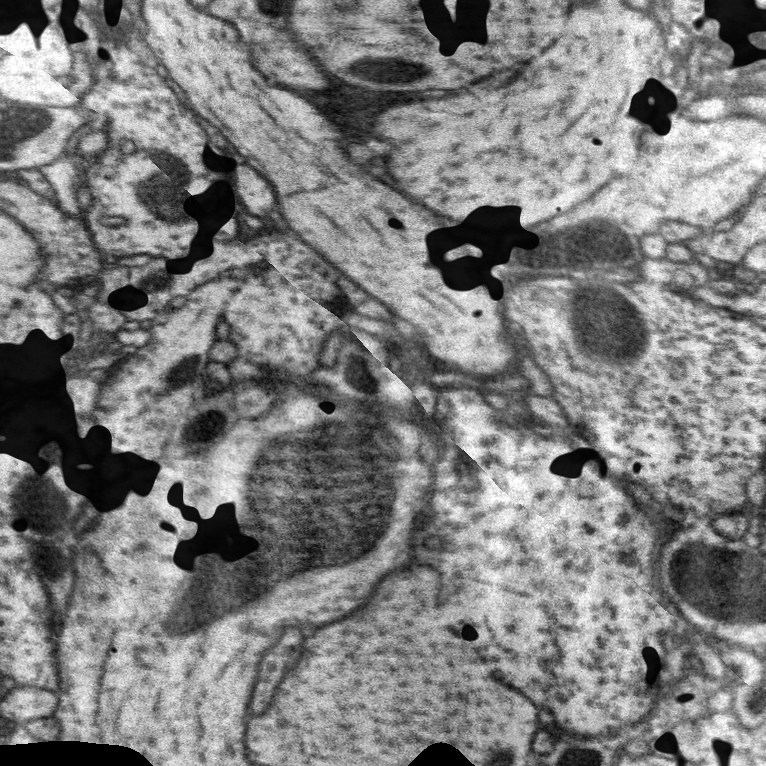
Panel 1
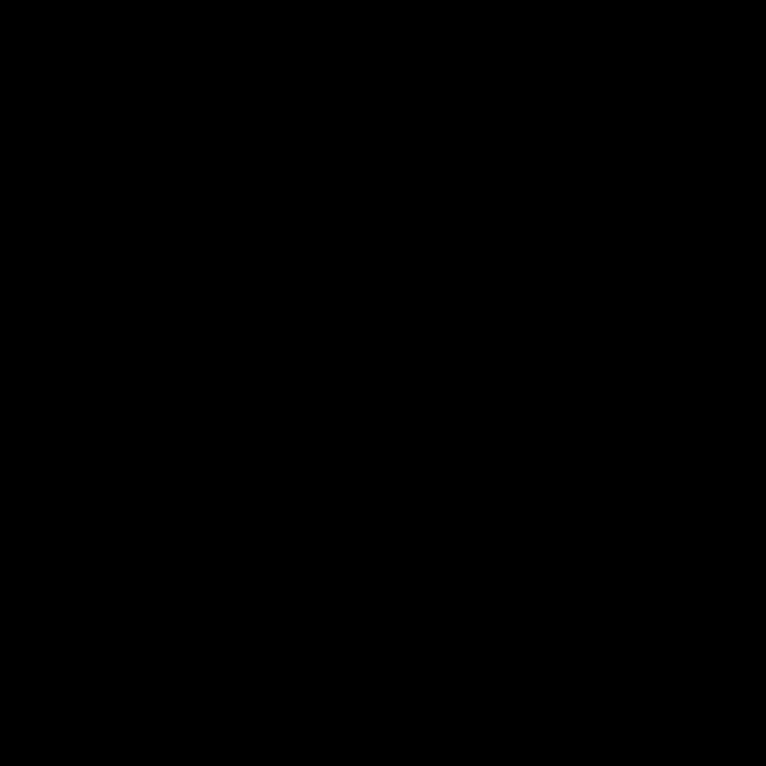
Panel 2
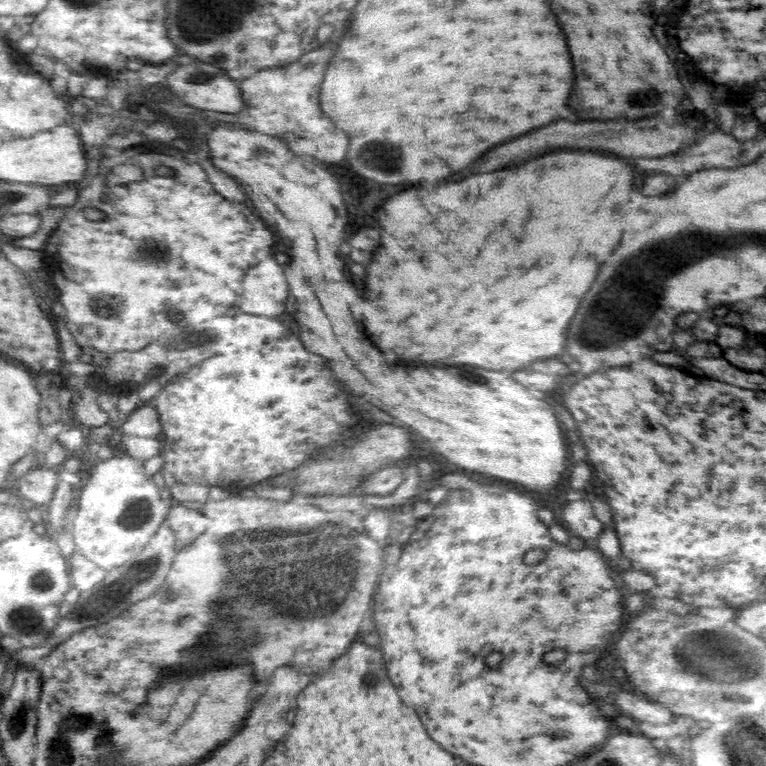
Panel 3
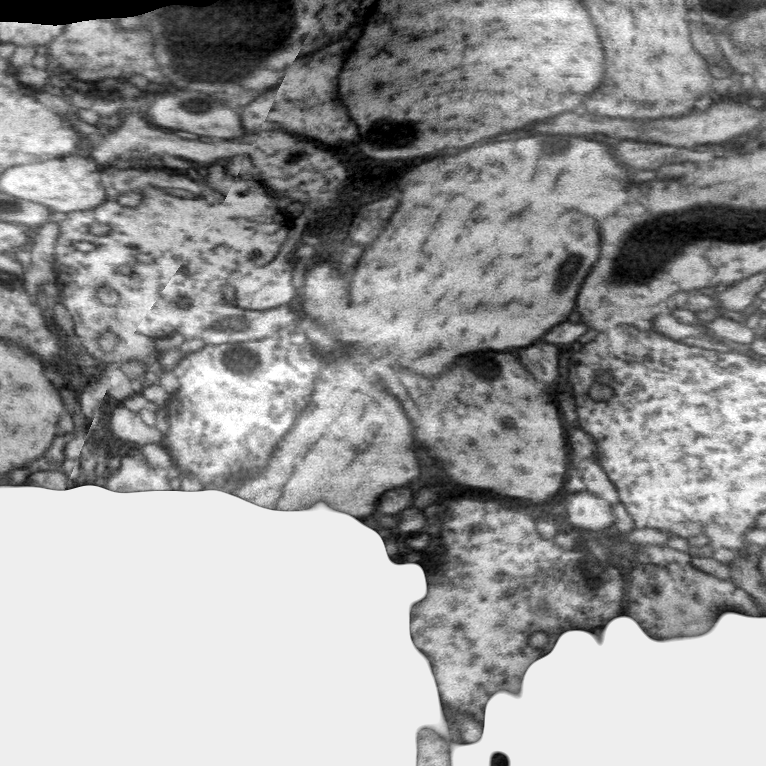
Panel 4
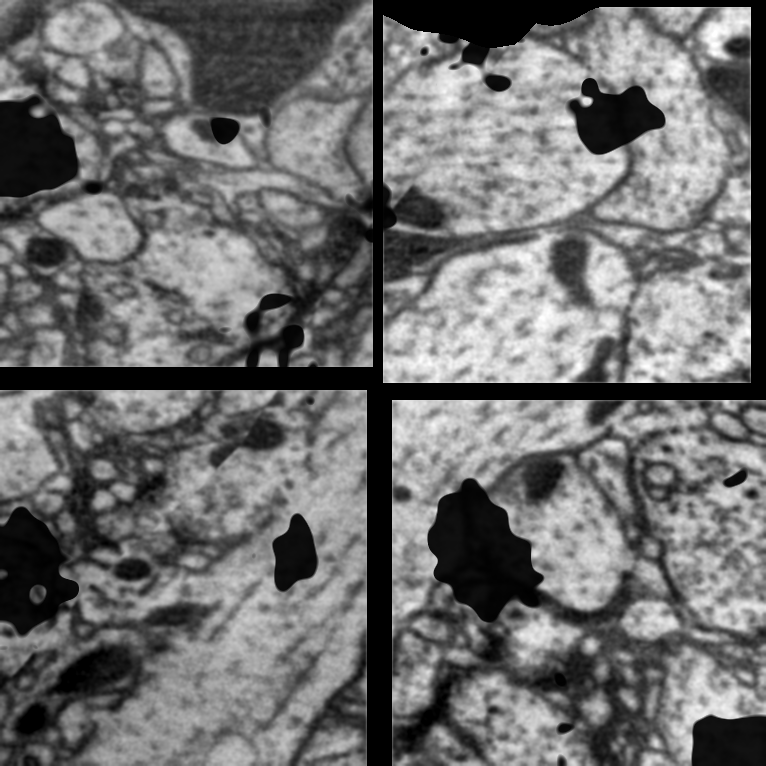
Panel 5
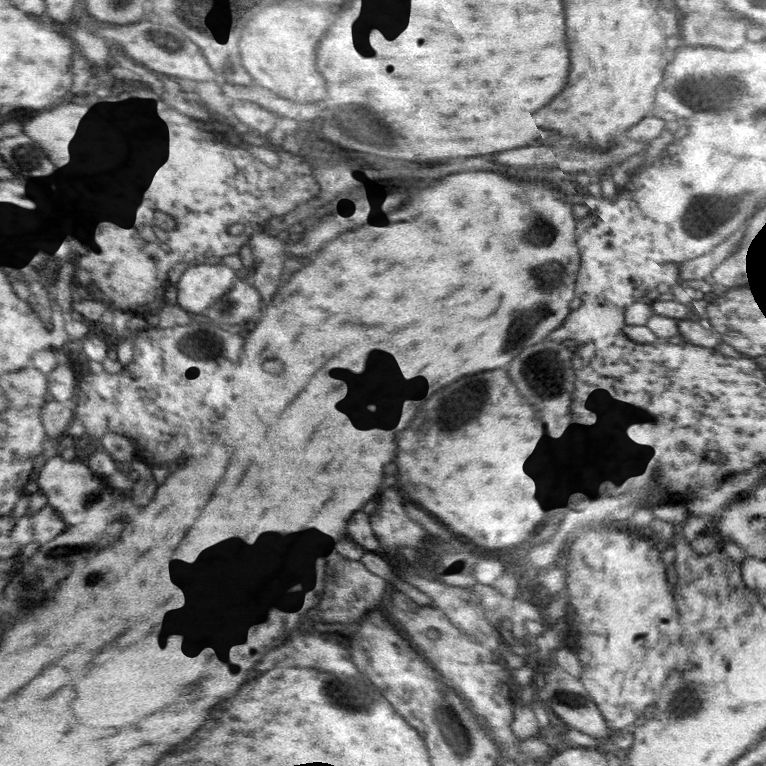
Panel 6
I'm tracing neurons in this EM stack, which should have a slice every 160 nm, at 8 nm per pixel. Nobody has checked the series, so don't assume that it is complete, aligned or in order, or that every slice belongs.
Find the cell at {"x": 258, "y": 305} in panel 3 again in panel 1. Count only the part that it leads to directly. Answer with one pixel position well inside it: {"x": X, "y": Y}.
{"x": 255, "y": 194}

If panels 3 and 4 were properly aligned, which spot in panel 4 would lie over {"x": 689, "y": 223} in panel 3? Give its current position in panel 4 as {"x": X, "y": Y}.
{"x": 701, "y": 207}

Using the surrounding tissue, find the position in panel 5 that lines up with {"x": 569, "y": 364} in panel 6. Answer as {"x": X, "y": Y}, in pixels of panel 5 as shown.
{"x": 647, "y": 460}

